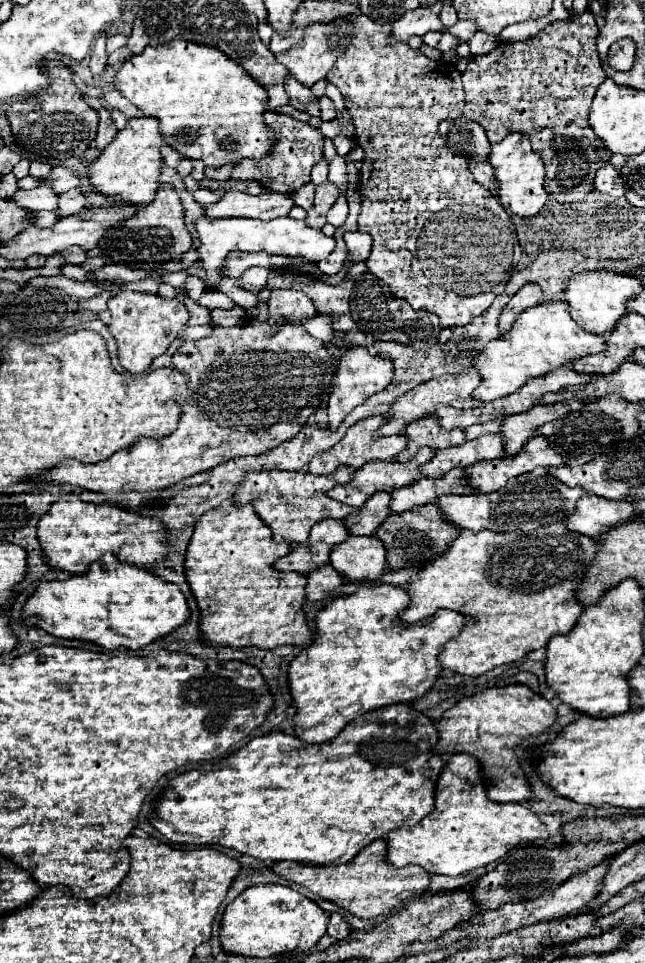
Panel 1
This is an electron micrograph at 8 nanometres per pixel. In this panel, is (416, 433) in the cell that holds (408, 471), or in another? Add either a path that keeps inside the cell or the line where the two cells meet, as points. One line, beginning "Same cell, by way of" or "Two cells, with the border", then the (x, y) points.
Two cells, with the border (392, 461), (399, 461), (402, 463), (409, 461), (410, 457), (412, 457), (414, 453), (417, 453), (417, 450), (422, 447), (429, 447), (435, 451)

